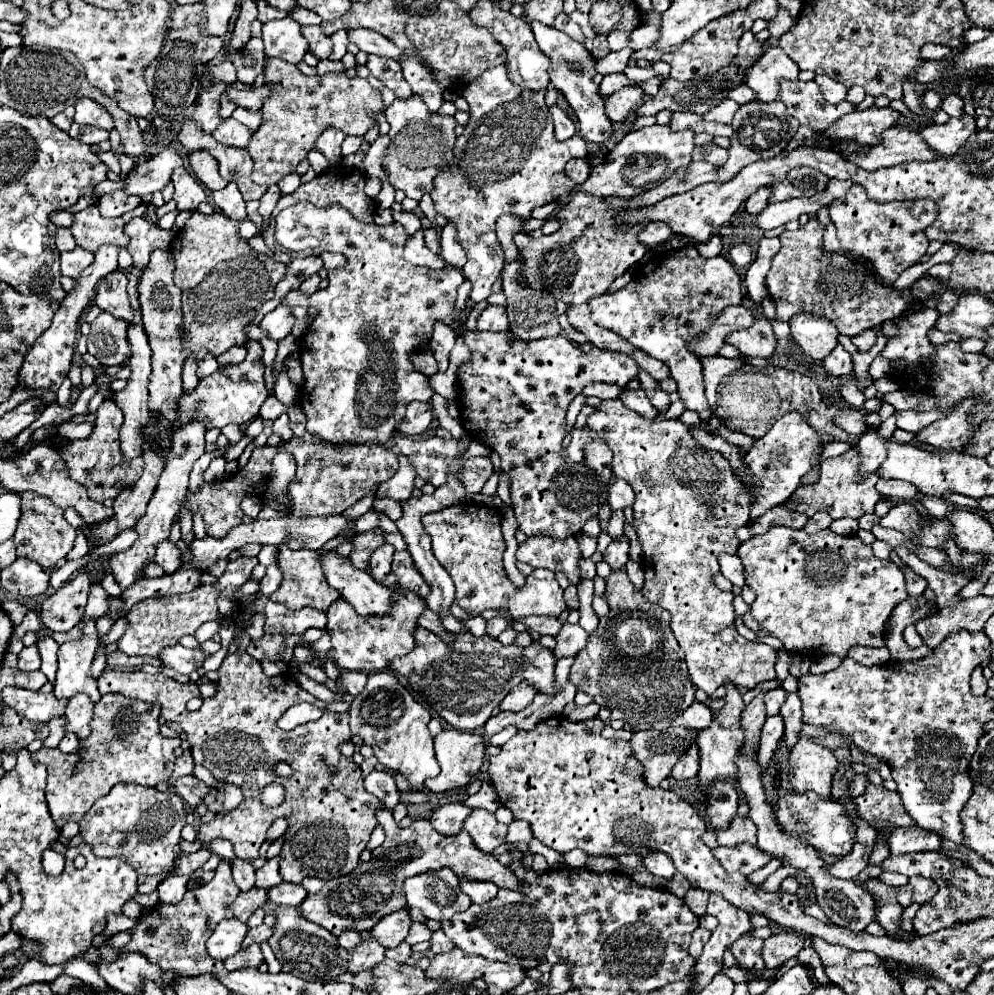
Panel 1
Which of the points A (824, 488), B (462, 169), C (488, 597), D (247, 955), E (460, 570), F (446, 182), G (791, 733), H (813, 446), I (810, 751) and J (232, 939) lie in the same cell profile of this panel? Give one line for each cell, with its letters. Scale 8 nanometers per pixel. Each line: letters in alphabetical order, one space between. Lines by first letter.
A
B F
C E
D
G
H
I
J

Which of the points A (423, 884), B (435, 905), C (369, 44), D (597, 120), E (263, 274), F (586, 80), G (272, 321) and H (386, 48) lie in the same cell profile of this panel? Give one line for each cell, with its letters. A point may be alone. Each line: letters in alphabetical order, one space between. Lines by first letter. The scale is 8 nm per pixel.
A B
C H
D F
E
G

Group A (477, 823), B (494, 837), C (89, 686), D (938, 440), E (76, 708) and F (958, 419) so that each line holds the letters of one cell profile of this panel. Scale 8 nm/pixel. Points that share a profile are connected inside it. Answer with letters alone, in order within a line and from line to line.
A B
C
D F
E

